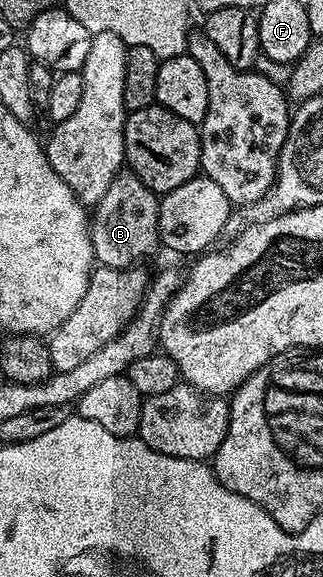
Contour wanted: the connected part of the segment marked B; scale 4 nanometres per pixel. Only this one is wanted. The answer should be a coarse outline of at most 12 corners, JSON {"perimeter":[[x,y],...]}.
{"perimeter":[[119,172],[93,207],[98,266],[128,268],[159,249],[160,198]]}

